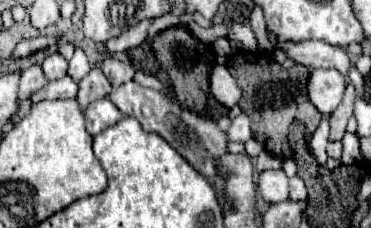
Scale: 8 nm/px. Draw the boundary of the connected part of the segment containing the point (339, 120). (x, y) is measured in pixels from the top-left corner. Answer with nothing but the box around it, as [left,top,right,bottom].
[330,84,354,142]

